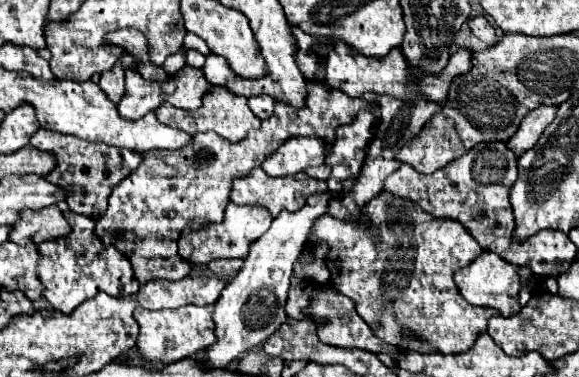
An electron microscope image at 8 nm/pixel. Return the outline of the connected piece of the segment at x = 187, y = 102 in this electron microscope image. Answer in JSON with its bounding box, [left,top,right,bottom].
[118,70,214,120]

